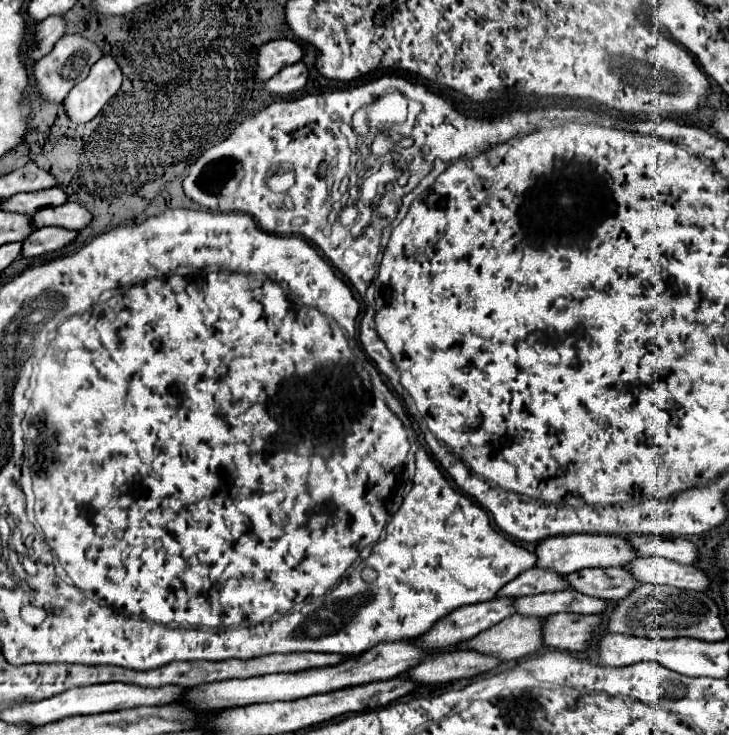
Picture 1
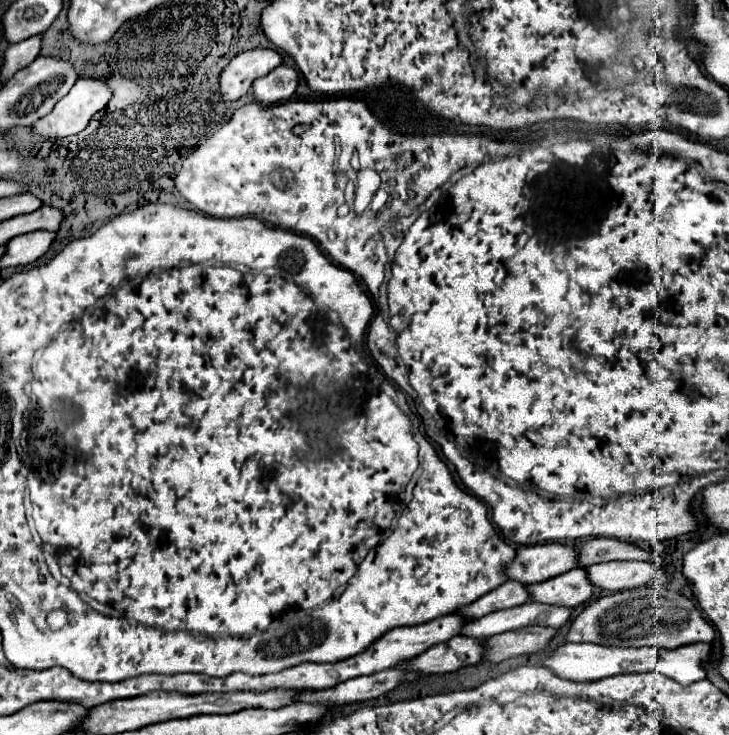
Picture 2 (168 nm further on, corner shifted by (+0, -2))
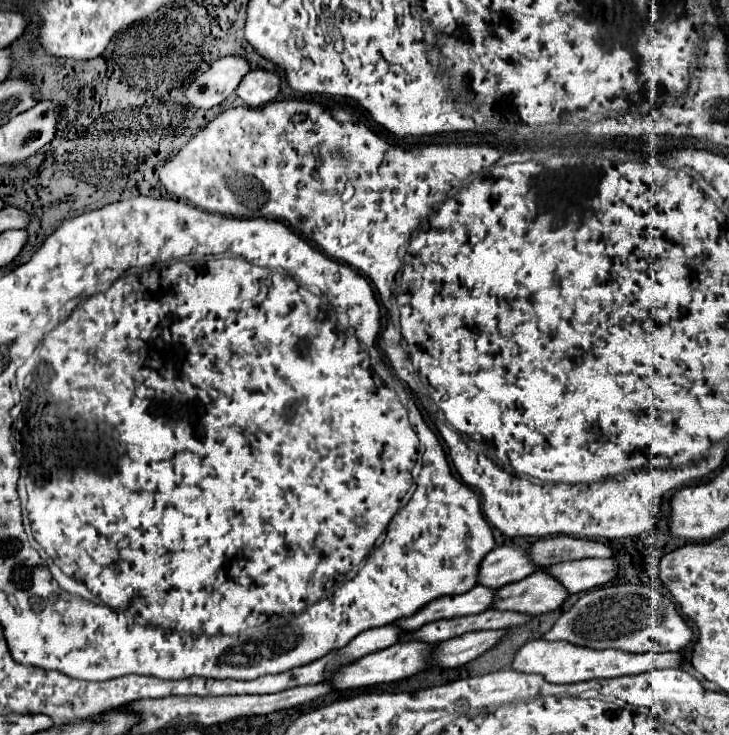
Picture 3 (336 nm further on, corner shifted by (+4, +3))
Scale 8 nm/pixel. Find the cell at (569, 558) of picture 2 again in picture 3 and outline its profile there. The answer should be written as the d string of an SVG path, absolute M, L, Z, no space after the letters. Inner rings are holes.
M497 546L491 550L481 566L479 566L479 580L477 584L485 588L501 588L515 580L523 580L525 576L533 574L537 568L527 560L525 548L513 546Z

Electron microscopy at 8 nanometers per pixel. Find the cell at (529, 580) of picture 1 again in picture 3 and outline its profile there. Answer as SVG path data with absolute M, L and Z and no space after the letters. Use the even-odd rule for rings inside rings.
M475 586L461 596L441 596L439 600L433 600L427 606L423 606L419 612L415 612L415 616L399 618L393 624L401 630L415 630L435 620L485 612L489 610L487 604L491 604L491 588Z

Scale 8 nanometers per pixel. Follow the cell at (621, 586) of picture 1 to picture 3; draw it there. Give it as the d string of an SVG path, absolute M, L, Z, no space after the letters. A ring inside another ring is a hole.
M533 572L525 580L507 584L499 588L493 596L493 610L501 612L519 612L529 616L539 616L551 610L557 610L567 594L563 594L563 588L555 584L549 576L543 576L543 572Z

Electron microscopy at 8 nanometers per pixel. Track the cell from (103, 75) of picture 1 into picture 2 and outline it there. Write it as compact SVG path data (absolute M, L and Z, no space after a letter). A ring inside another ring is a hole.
M79 77L73 89L55 105L55 109L39 119L33 129L43 137L67 137L83 131L91 117L101 111L113 91L97 77Z

